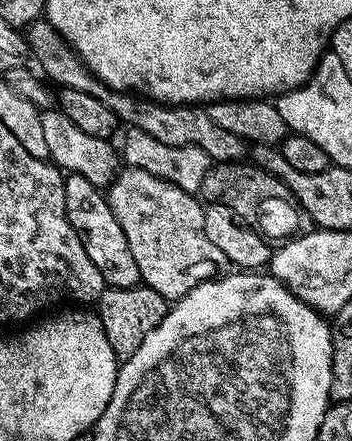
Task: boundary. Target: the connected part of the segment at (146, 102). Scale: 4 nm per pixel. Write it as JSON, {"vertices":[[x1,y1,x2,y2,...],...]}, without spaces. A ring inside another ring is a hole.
{"vertices":[[43,18,35,20,24,35,33,59,38,59,37,67,44,73,45,79,51,85,59,89,71,88,74,92,83,92,83,97,91,101,108,106,115,112,119,121,130,130,137,130,143,137,156,138,165,142,167,146,196,146,208,154,211,161,219,164,232,164,243,159,247,155,247,141,241,140,236,134,216,126,212,122,209,111,202,106,175,106,172,104,160,104,141,94,118,92,109,88,103,80,90,73,90,67,78,57,78,51,73,48,57,30,50,25,49,20],[46,71,46,72,45,72],[59,84,59,85,58,85]]}

